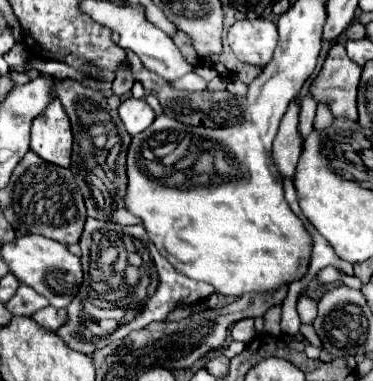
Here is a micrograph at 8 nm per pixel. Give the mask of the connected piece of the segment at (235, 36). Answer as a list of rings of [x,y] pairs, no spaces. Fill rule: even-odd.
[[[267,18],[239,20],[227,32],[227,42],[245,64],[265,66],[277,48],[277,26]]]

